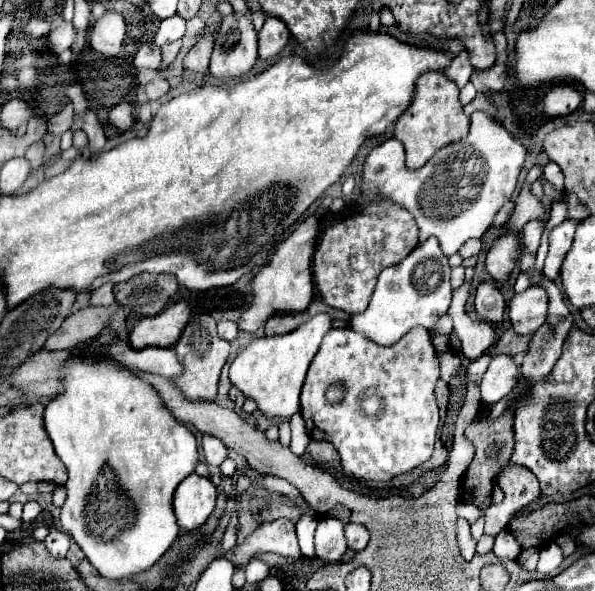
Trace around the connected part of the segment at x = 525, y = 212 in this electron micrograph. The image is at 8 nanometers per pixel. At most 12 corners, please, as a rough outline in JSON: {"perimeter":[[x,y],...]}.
{"perimeter":[[523,188],[505,234],[521,234],[529,220],[545,214],[541,202]]}

